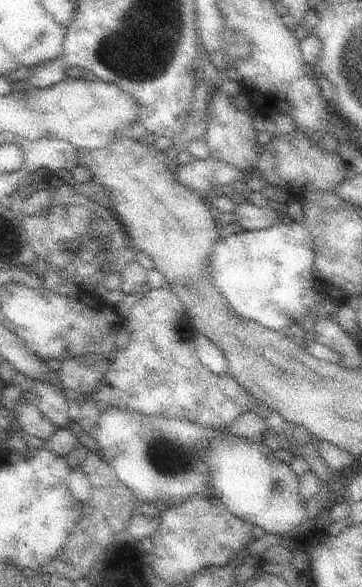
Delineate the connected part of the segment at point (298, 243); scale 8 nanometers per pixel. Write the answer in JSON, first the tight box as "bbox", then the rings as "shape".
{"bbox":[209,202,341,332],"shape":[[[271,202],[275,212],[281,214],[281,222],[267,230],[231,234],[219,238],[209,256],[209,276],[215,288],[225,296],[229,308],[263,328],[285,332],[287,326],[303,324],[305,316],[317,320],[333,318],[341,304],[333,302],[325,292],[317,294],[317,266],[315,266],[315,242],[305,224],[293,222],[287,214],[287,206]]]}

